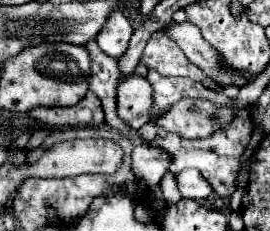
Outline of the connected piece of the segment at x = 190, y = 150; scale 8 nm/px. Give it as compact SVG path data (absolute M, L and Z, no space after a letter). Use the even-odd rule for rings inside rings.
M241 108L241 110L233 110L233 120L229 122L229 126L213 132L207 138L195 138L195 140L181 138L177 134L169 134L167 130L161 130L155 122L147 122L147 126L137 130L137 134L143 142L147 142L151 146L159 146L173 156L173 162L169 168L171 172L179 174L185 168L197 168L207 180L211 180L215 194L223 200L229 200L231 194L235 192L235 182L237 182L237 174L241 168L241 156L245 154L245 150L249 146L251 130L253 130L251 112L249 112L249 108Z

